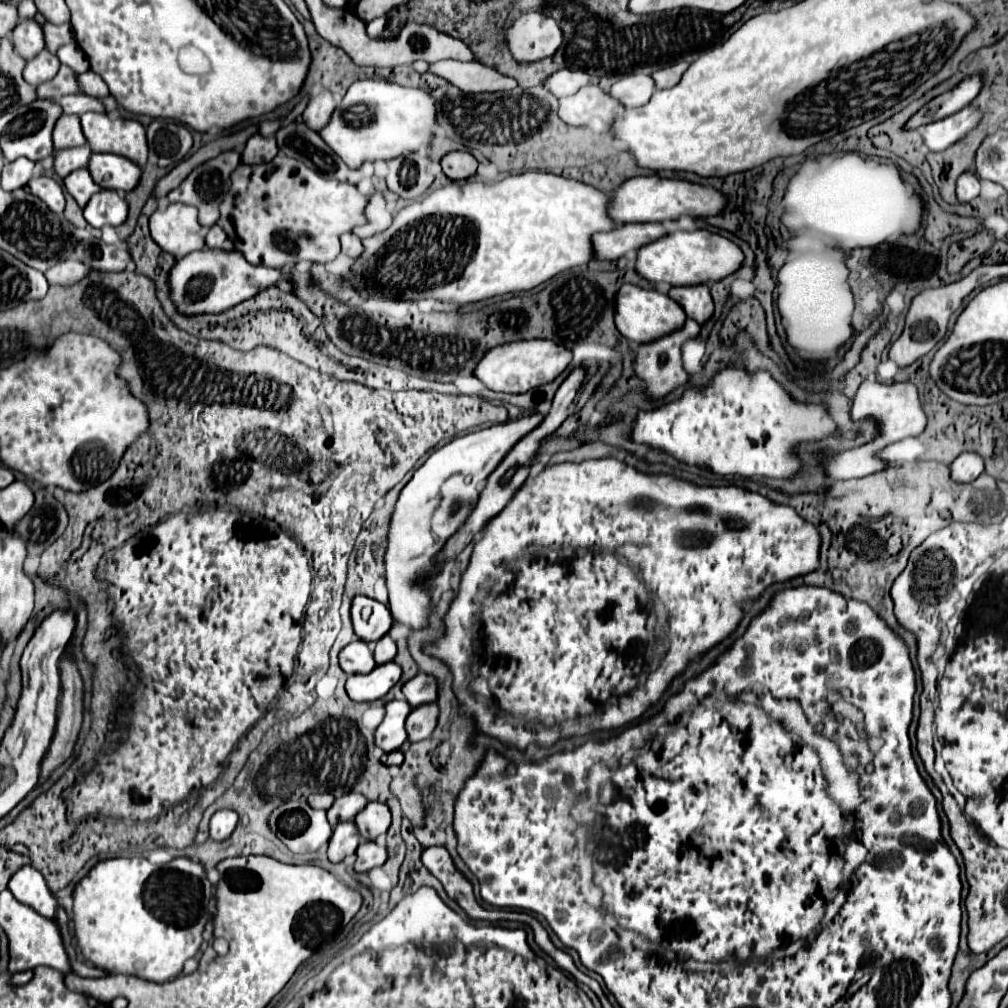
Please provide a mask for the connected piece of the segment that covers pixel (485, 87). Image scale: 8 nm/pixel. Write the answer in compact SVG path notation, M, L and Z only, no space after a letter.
M438 61L430 65L430 71L444 77L464 93L500 93L512 91L518 85L512 77L506 77L478 61Z

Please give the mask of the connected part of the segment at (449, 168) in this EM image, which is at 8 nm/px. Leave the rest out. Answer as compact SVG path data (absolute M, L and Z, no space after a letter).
M454 151L442 159L442 169L444 169L444 175L452 181L470 179L476 175L478 161L466 151Z

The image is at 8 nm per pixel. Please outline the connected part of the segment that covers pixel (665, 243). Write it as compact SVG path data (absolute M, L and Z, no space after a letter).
M674 231L652 245L644 245L638 251L636 271L652 283L668 283L672 287L716 283L736 273L744 263L742 249L730 239L710 231Z

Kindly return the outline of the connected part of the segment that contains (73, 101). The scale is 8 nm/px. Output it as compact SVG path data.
M66 95L56 99L56 103L62 107L64 115L82 115L88 111L104 111L104 105L96 97L90 95Z

